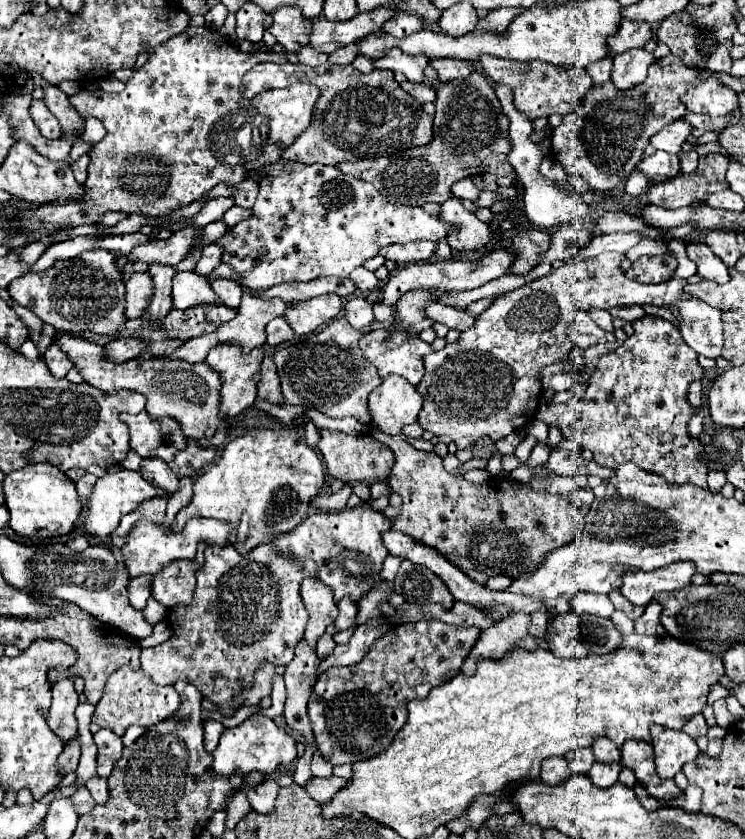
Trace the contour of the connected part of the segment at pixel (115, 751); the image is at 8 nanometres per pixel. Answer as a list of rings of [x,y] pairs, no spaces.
[[[101,729],[93,737],[95,737],[95,745],[99,749],[99,753],[97,753],[97,775],[109,777],[113,765],[121,759],[121,751],[123,751],[121,737],[115,735],[111,729]]]

